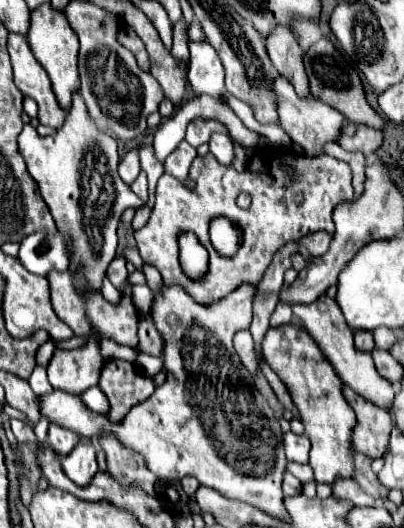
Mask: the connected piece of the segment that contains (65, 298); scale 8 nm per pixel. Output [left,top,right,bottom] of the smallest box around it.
[47,271,139,347]

